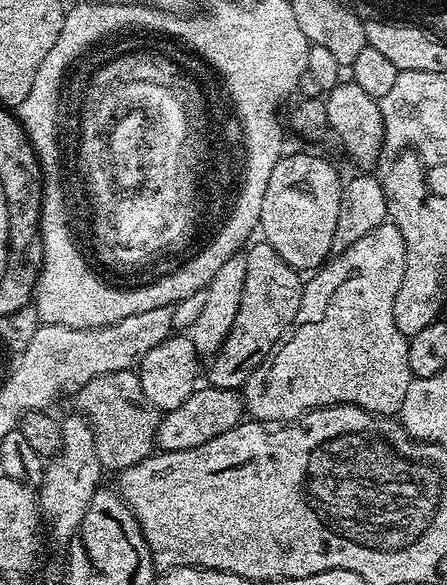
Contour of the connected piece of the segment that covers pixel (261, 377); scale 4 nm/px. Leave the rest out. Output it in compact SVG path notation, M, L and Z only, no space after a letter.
M388 222L316 269L304 281L299 314L295 314L293 325L243 386L246 413L270 426L298 419L308 409L328 408L331 404L353 404L376 416L396 417L407 395L407 386L415 379L407 362L409 341L395 326L395 294L399 294L404 269L403 234Z

